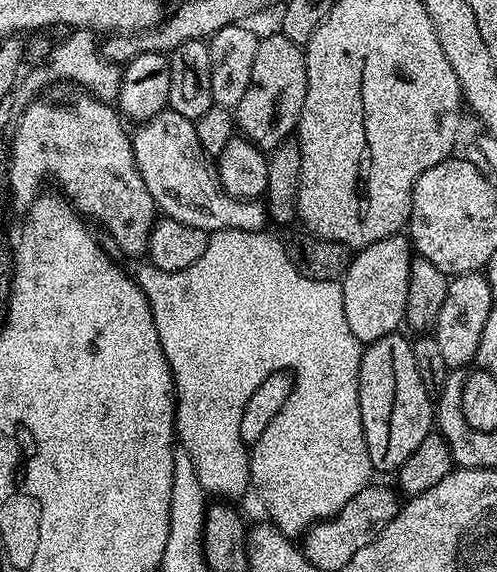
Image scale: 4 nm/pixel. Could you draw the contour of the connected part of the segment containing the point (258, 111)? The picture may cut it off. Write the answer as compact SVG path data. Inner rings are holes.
M282 33L263 35L257 45L257 57L253 61L253 77L249 77L249 89L233 109L234 122L242 138L270 153L296 134L299 118L305 105L307 92L307 57L304 48L289 41Z

